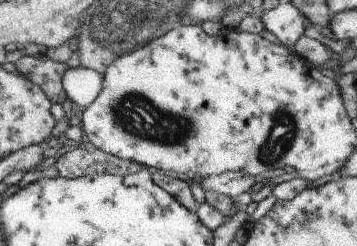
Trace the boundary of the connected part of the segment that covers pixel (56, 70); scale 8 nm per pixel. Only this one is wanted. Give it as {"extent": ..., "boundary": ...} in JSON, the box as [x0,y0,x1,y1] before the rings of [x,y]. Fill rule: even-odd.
{"extent":[22,54,68,104],"boundary":[[[44,54],[39,57],[24,57],[22,73],[30,75],[30,79],[47,93],[53,104],[62,104],[68,99],[62,84],[64,73],[68,70],[65,63],[48,59]]]}

